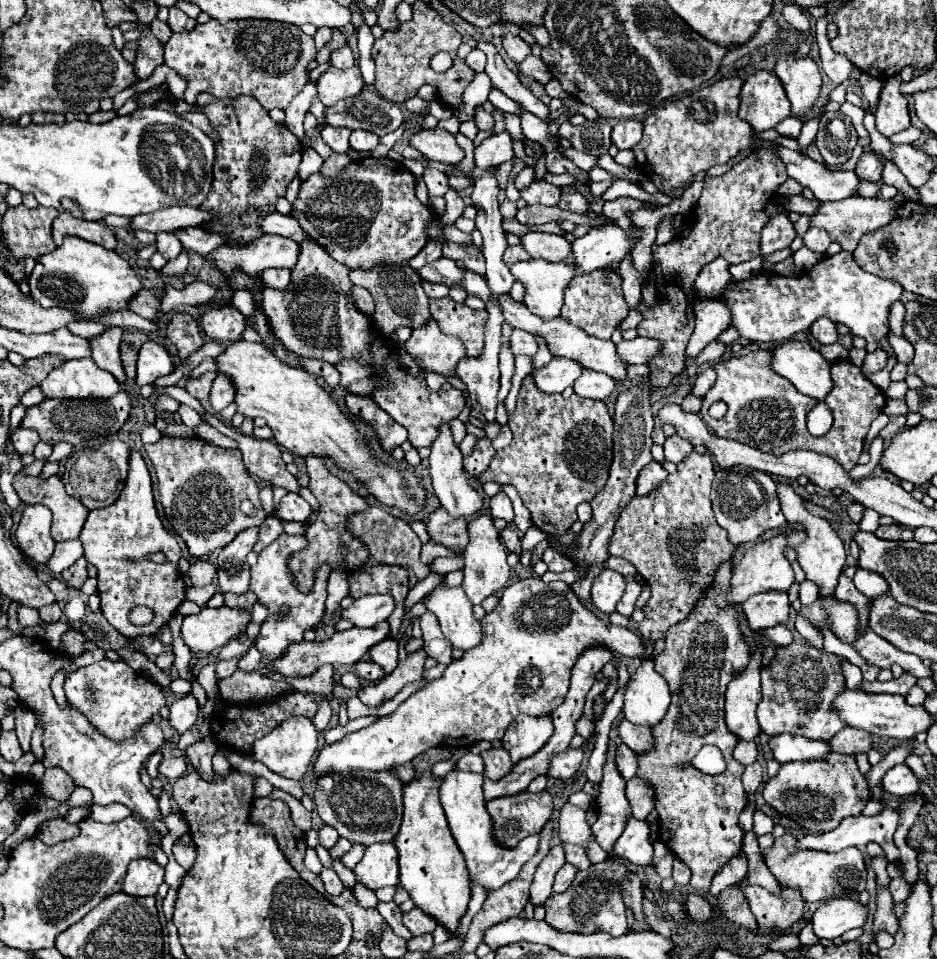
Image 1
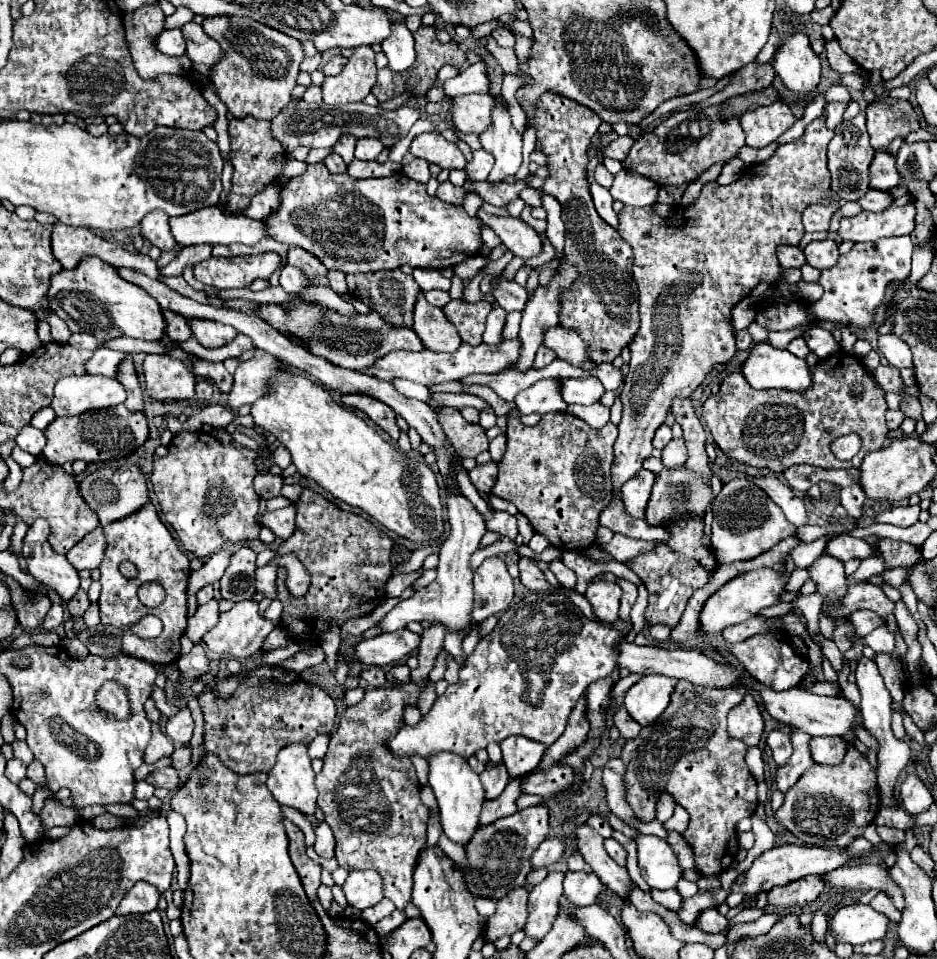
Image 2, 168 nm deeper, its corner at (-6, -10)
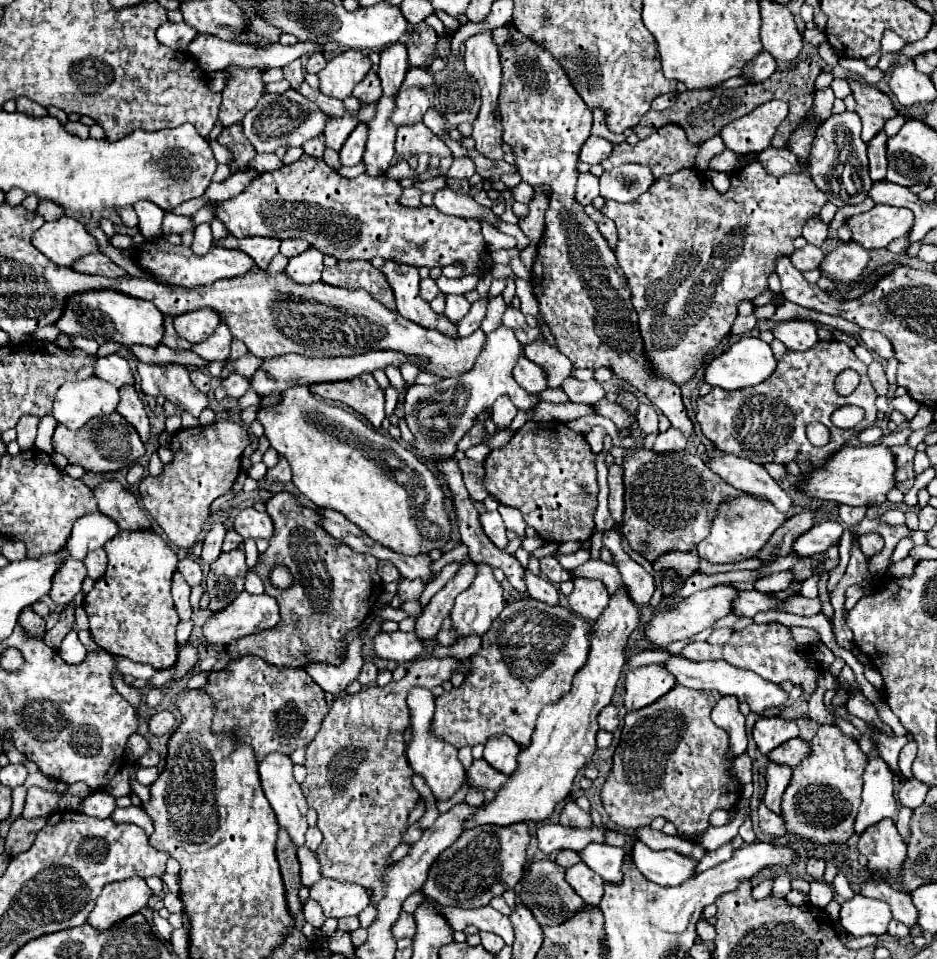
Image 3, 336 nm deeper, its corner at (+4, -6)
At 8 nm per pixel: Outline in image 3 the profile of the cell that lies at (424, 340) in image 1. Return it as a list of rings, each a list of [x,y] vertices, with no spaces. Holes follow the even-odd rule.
[[[385,260],[381,274],[387,278],[389,286],[393,288],[395,294],[395,302],[397,302],[397,312],[407,318],[413,320],[415,324],[423,326],[423,328],[431,328],[437,330],[449,338],[457,336],[457,330],[453,328],[453,322],[447,320],[447,316],[439,316],[431,310],[429,302],[421,300],[417,288],[419,288],[419,272],[413,266],[403,266],[397,264],[393,260]]]

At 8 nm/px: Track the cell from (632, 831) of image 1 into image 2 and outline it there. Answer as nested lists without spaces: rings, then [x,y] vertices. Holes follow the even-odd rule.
[[[637,834],[635,844],[643,880],[657,890],[675,888],[677,880],[681,878],[681,866],[671,846],[657,836],[645,836],[645,834]]]

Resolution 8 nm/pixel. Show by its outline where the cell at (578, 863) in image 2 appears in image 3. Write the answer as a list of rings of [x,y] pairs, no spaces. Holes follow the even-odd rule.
[[[561,850],[561,852],[557,854],[555,862],[557,862],[559,866],[563,866],[563,868],[569,868],[569,866],[573,866],[573,864],[581,862],[581,858],[579,858],[579,854],[577,854],[577,852],[573,852],[573,850]]]

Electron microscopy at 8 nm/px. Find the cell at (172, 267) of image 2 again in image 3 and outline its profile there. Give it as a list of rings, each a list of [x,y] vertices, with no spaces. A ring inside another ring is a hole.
[[[201,224],[195,228],[195,240],[193,240],[193,252],[195,254],[205,254],[209,252],[209,248],[213,246],[213,236],[211,236],[211,226],[209,224]]]

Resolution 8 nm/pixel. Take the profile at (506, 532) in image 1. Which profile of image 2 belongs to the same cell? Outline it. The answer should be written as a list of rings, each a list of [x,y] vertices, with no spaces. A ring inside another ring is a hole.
[[[521,556],[519,562],[517,562],[517,566],[519,566],[519,572],[521,572],[519,574],[519,580],[521,580],[521,584],[525,588],[529,588],[533,592],[555,592],[555,588],[551,588],[547,584],[543,572],[537,568],[537,564],[531,558]]]

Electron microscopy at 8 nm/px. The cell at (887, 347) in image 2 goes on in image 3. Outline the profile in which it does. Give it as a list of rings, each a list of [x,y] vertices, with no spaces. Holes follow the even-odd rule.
[[[861,330],[859,332],[859,338],[861,342],[875,354],[879,354],[883,360],[889,360],[893,358],[893,346],[891,342],[881,334],[881,332],[875,332],[875,330]]]

